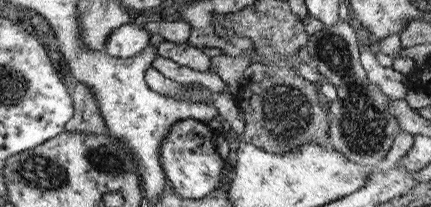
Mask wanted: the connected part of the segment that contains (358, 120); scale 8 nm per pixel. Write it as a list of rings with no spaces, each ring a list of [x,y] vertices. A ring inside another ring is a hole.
[[[338,19],[330,28],[322,27],[310,35],[307,46],[318,72],[325,76],[327,84],[336,88],[337,98],[330,101],[330,128],[327,133],[332,147],[356,163],[376,168],[390,152],[394,139],[402,129],[397,118],[389,113],[390,97],[368,80],[368,74],[361,64],[354,26]]]

